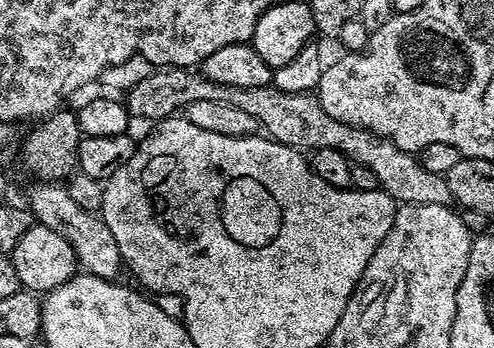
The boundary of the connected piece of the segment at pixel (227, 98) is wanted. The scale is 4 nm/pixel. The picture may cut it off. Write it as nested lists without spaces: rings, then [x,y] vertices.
[[[175,66],[157,68],[151,76],[124,95],[123,101],[129,107],[134,119],[146,118],[150,124],[156,124],[166,118],[172,118],[185,107],[196,104],[199,100],[219,100],[219,104],[232,104],[243,112],[255,116],[258,127],[267,129],[268,137],[274,142],[282,142],[302,152],[312,152],[319,148],[335,148],[335,152],[343,152],[354,166],[366,166],[375,172],[381,189],[398,204],[418,206],[419,204],[439,204],[452,207],[451,188],[447,188],[445,175],[427,172],[423,168],[417,154],[408,154],[394,142],[372,134],[351,124],[343,124],[343,120],[335,120],[323,108],[316,93],[279,92],[272,84],[259,88],[235,88],[227,84],[215,84],[211,79],[193,68]]]

